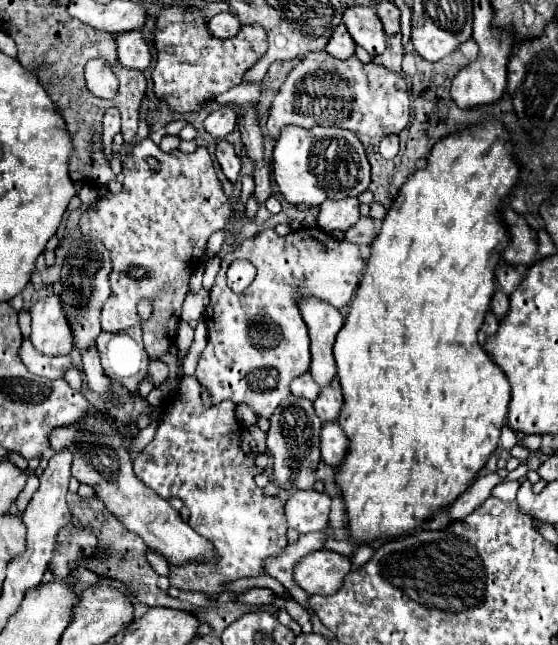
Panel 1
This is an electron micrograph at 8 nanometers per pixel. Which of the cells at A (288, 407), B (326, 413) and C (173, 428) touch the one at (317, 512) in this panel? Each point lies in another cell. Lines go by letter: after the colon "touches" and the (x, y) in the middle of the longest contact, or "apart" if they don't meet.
A: touches (301, 489)
B: apart
C: touches (285, 516)

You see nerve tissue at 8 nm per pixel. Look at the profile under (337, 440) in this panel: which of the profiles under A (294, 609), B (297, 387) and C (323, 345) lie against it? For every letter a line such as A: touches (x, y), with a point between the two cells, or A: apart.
A: apart
B: apart
C: apart

